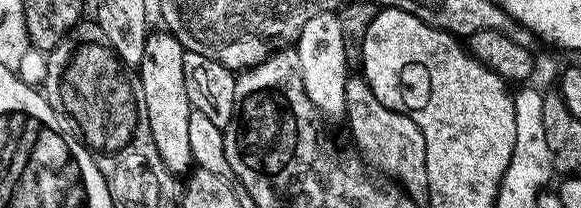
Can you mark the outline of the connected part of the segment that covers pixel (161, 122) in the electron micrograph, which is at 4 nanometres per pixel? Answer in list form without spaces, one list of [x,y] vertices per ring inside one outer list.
[[[152,31],[145,42],[144,57],[141,58],[137,67],[139,81],[145,90],[145,106],[149,114],[149,126],[153,130],[153,142],[157,142],[157,150],[165,166],[176,174],[190,173],[194,161],[189,142],[189,120],[192,107],[185,84],[184,51],[182,42],[171,32]]]

